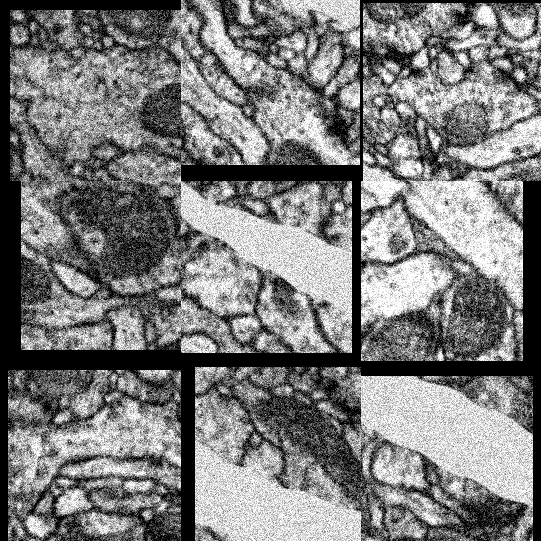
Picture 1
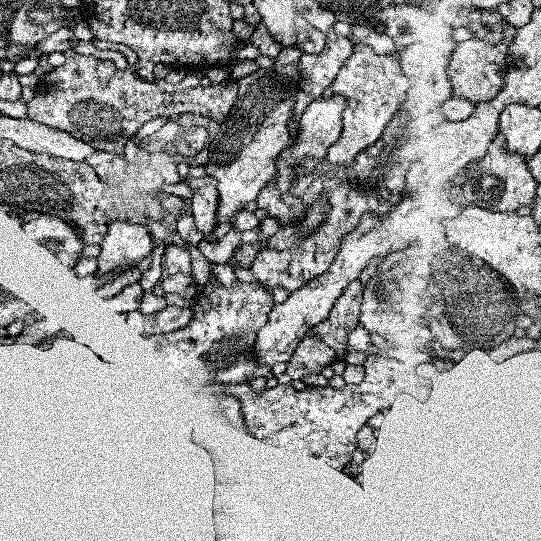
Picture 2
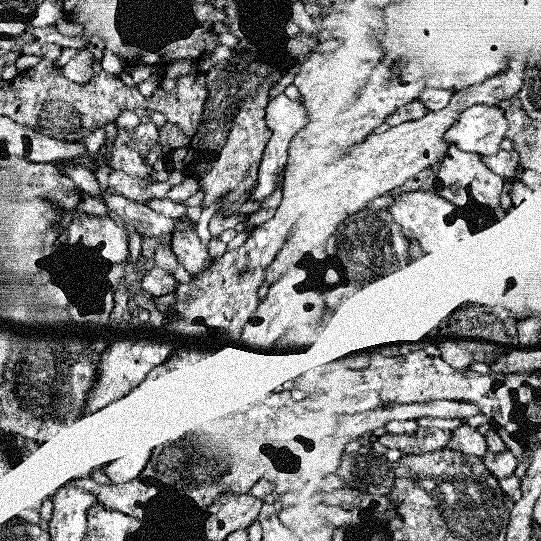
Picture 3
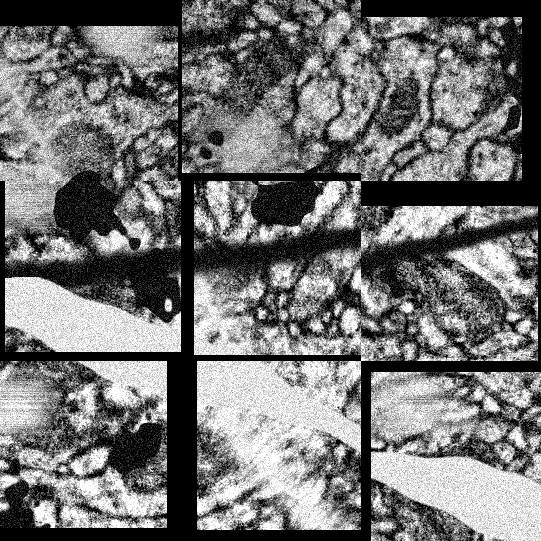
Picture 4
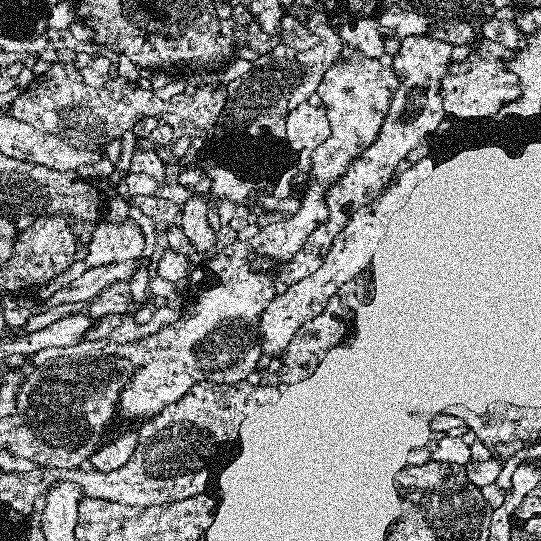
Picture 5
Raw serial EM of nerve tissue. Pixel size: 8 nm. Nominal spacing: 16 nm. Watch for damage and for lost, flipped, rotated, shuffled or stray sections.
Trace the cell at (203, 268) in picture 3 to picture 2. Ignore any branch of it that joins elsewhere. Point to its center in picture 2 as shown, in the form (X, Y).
(204, 201)

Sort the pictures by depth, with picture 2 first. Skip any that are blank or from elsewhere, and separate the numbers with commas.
2, 4, 5, 1, 3

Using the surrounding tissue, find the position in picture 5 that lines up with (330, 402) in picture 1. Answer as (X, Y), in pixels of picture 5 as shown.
(238, 62)

